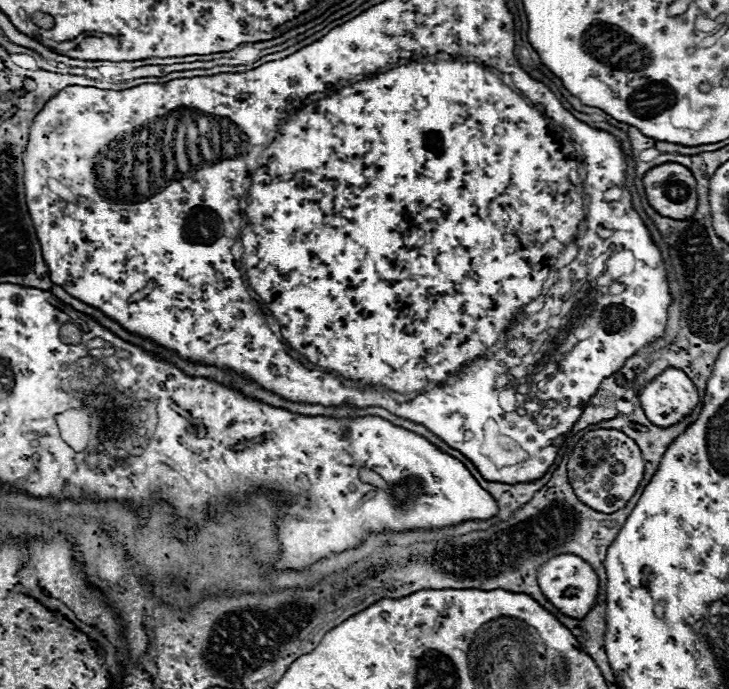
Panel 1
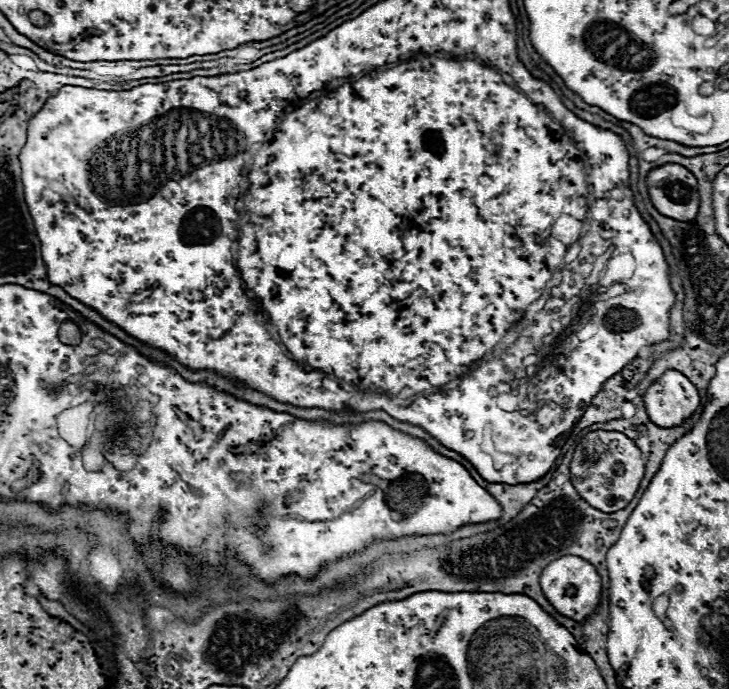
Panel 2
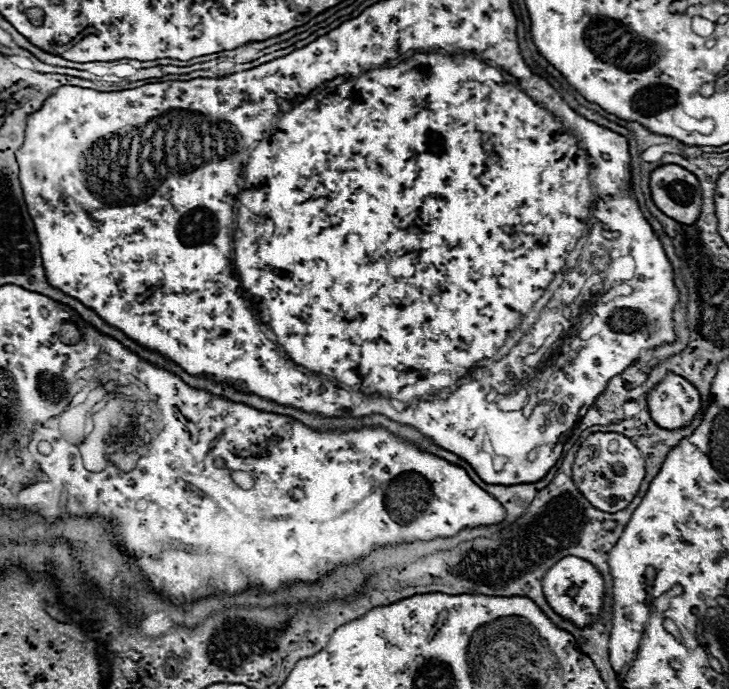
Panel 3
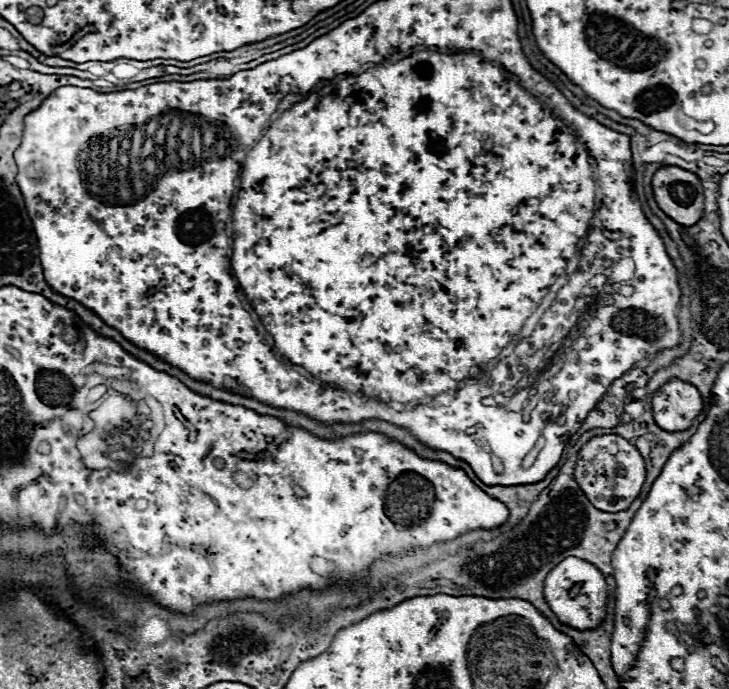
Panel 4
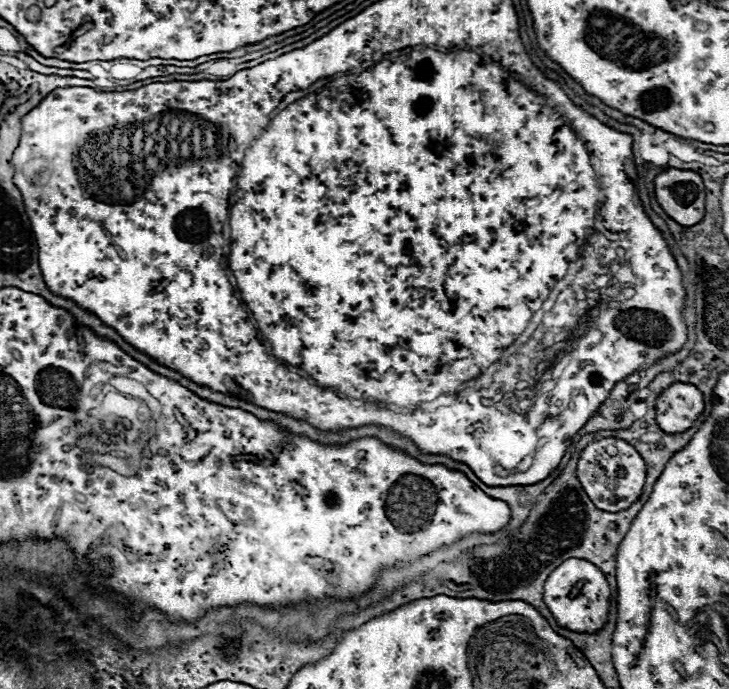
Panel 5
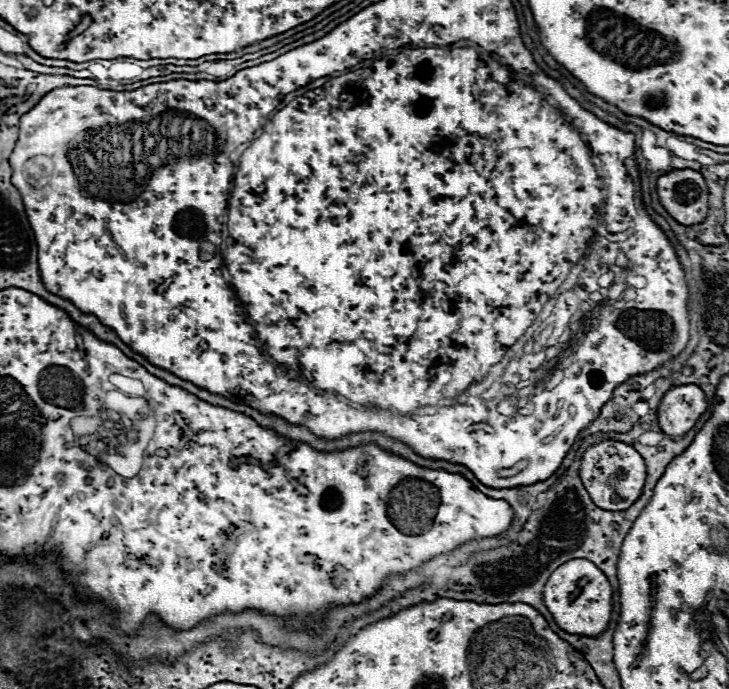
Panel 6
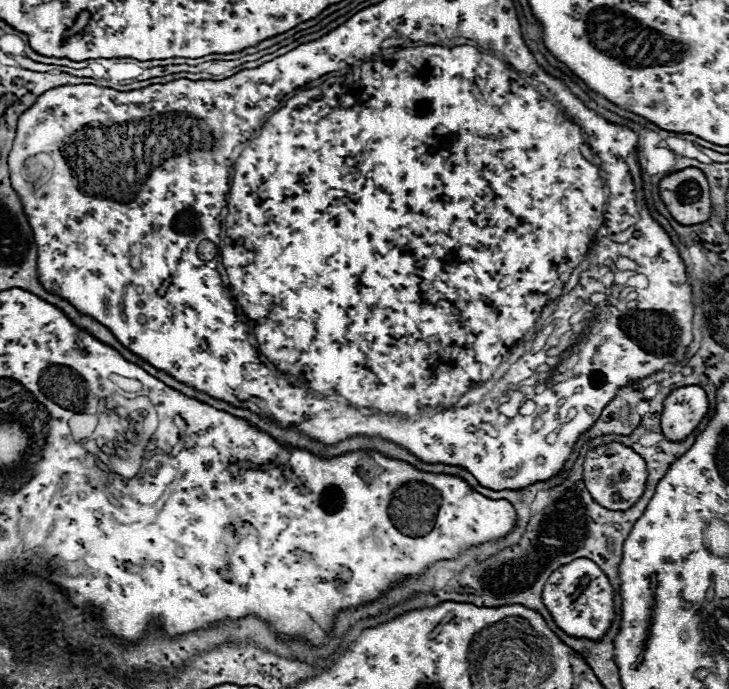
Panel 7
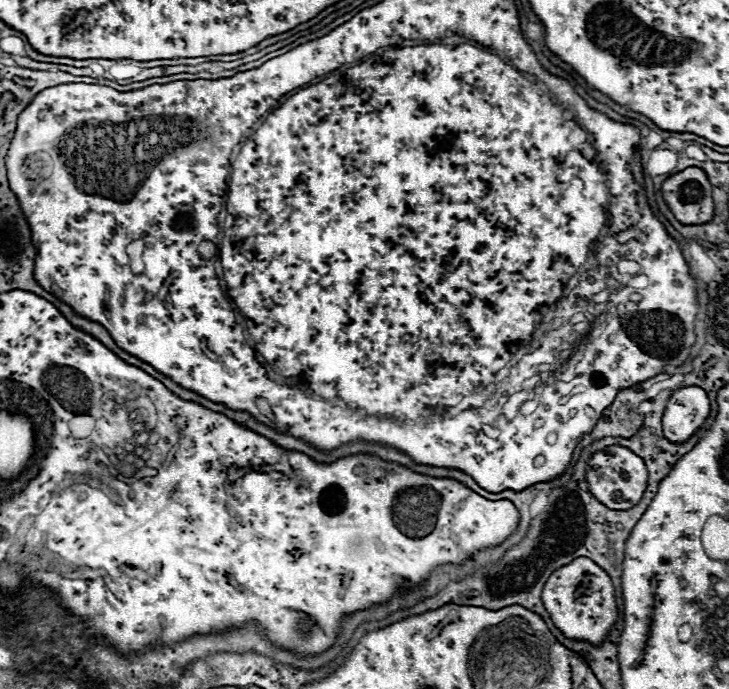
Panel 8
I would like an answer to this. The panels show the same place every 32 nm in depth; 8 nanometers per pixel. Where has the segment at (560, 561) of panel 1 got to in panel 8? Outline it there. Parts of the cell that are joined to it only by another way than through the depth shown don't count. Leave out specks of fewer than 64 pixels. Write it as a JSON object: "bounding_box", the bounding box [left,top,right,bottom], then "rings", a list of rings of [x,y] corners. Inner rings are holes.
{"bounding_box":[542,558,618,644],"rings":[[[586,558],[572,560],[570,564],[558,568],[544,584],[542,602],[564,636],[570,636],[574,640],[594,640],[594,644],[608,636],[618,616],[618,608],[614,602],[614,586],[608,574],[598,568],[598,564]]]}

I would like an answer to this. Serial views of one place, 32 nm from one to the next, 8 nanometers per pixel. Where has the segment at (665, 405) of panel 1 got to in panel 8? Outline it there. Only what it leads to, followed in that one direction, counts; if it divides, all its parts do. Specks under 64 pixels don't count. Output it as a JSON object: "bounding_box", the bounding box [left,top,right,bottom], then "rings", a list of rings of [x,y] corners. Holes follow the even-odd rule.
{"bounding_box":[662,386,710,442],"rings":[[[686,386],[674,390],[674,394],[668,398],[662,416],[664,436],[670,442],[684,442],[702,426],[708,414],[710,414],[710,400],[702,388]]]}

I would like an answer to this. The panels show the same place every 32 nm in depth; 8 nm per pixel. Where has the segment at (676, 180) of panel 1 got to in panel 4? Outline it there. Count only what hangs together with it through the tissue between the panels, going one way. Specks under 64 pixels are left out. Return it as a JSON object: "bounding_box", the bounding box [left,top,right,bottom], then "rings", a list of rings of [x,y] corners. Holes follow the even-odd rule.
{"bounding_box":[652,166,702,224],"rings":[[[662,166],[652,176],[652,192],[660,210],[678,224],[696,224],[702,216],[702,184],[694,172]]]}

